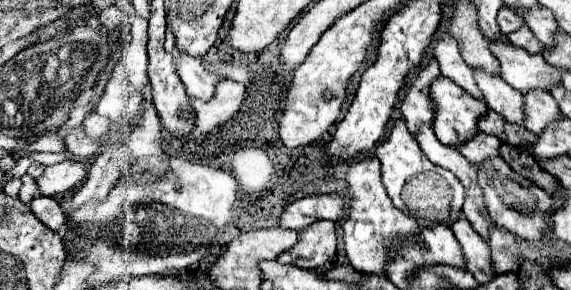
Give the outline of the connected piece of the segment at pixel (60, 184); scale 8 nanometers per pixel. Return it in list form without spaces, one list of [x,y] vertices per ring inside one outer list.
[[[62,161],[58,165],[50,165],[36,179],[40,195],[54,197],[58,193],[70,191],[86,179],[86,163],[82,161]]]

